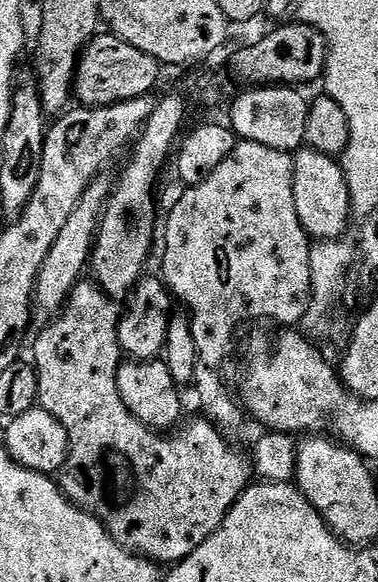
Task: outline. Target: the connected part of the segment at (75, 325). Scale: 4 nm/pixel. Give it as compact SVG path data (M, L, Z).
M80 279L71 291L67 307L35 340L33 363L39 383L38 407L53 414L65 426L65 434L69 434L69 454L65 466L57 473L57 483L63 495L90 516L97 517L122 548L171 566L193 554L221 526L225 514L229 514L239 495L252 483L252 457L234 448L227 441L230 439L206 418L188 419L170 434L146 428L133 418L117 390L120 353L114 347L103 348L103 340L118 341L121 308L98 283L88 280Z

